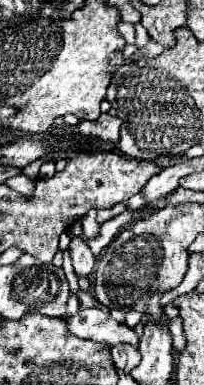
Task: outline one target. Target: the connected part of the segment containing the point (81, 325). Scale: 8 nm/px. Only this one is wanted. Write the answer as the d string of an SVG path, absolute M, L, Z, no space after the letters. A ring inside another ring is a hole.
M79 309L79 313L67 319L67 327L73 335L91 339L95 343L105 343L109 347L127 343L131 347L139 347L139 335L127 327L125 323L117 323L103 309Z

